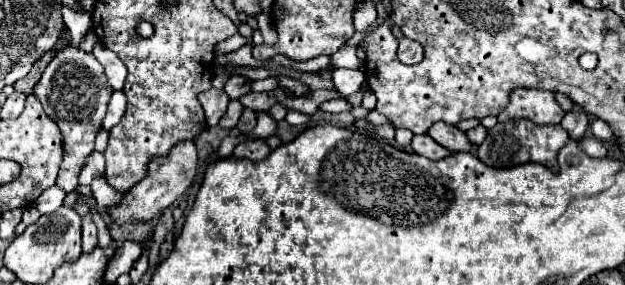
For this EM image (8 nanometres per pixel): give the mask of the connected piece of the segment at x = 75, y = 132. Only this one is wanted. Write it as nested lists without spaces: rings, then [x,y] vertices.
[[[70,45],[58,51],[58,55],[48,63],[40,81],[34,85],[34,95],[40,99],[46,115],[62,131],[64,161],[58,173],[58,187],[70,193],[78,183],[76,179],[86,165],[88,155],[94,151],[94,137],[102,129],[102,119],[106,115],[112,87],[104,77],[104,67],[94,59],[94,55],[86,55],[82,49],[74,49]]]

